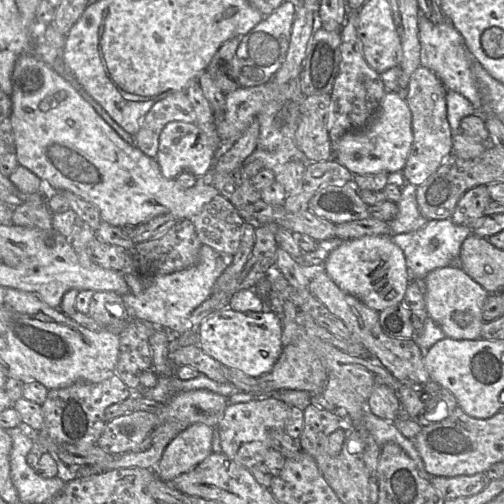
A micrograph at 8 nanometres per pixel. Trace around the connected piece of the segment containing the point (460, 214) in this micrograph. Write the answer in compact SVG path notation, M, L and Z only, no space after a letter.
M487 186L471 188L460 198L450 219L456 225L473 230L477 221L484 217L485 209L491 200Z

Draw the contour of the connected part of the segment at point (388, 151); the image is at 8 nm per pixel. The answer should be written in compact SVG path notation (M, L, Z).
M386 91L381 104L368 124L362 129L350 130L338 141L334 158L353 175L402 172L412 142L412 115L404 93Z

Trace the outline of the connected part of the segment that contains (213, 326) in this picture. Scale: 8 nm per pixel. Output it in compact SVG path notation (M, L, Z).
M227 307L210 314L202 322L198 345L222 365L259 378L272 370L282 353L282 331L282 318L272 310L238 312Z

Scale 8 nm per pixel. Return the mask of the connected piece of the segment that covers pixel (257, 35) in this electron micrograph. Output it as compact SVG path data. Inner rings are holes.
M284 1L272 14L264 17L263 21L243 36L233 60L233 69L242 88L259 86L273 79L286 58L295 16L295 5Z

